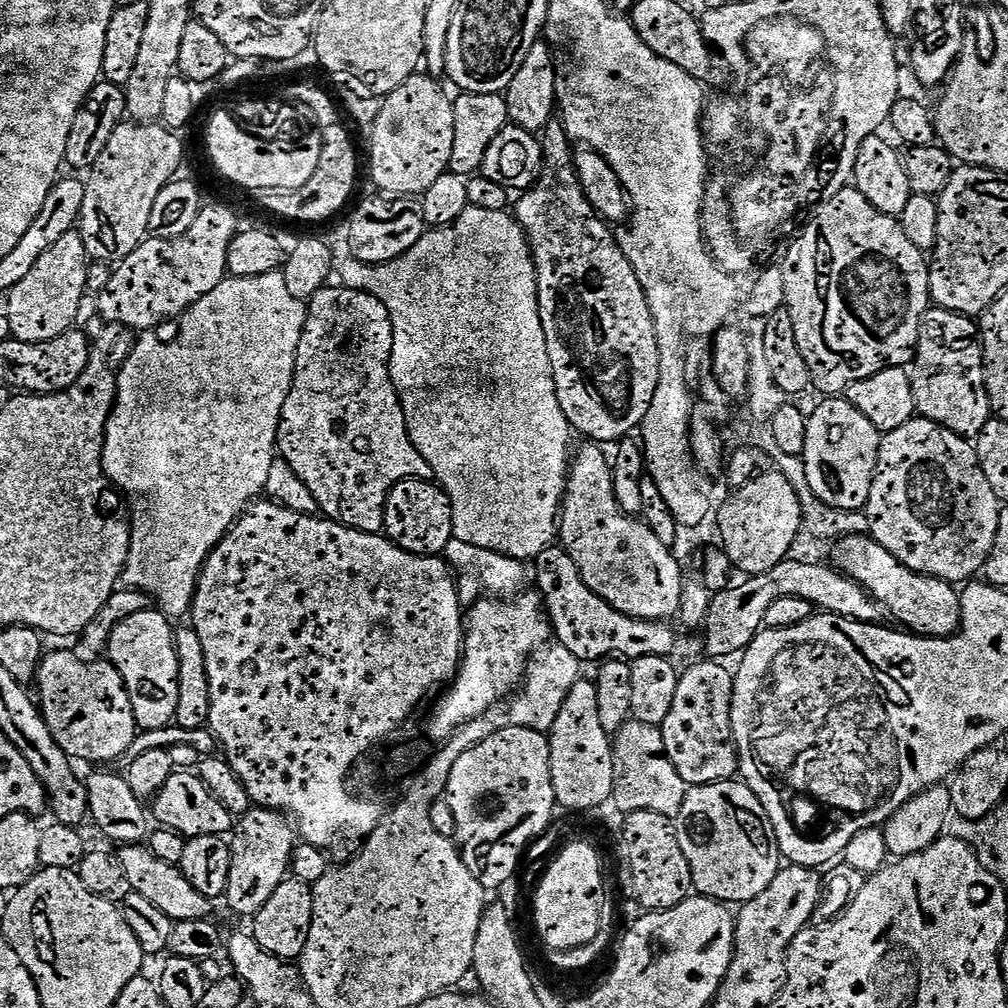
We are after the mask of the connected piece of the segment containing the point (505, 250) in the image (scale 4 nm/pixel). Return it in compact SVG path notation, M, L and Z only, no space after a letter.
M469 206L460 217L456 219L452 225L446 228L433 228L425 232L424 236L412 249L404 256L394 258L385 264L364 264L353 258L345 258L340 264L337 263L334 268L335 275L340 275L339 283L346 288L353 288L359 292L368 292L374 298L378 298L378 302L382 302L382 306L386 306L386 310L390 314L390 322L392 323L392 333L394 334L394 346L392 347L392 357L390 358L390 378L394 382L394 390L400 399L400 405L404 411L406 418L406 426L410 434L410 442L414 442L414 446L418 450L418 454L422 454L422 458L426 458L426 462L432 468L432 475L438 481L441 488L444 489L446 495L452 500L452 534L453 537L467 544L480 546L486 550L500 552L503 556L509 556L521 562L535 561L545 550L553 547L558 540L558 521L562 515L562 505L564 503L564 486L568 482L568 469L570 467L570 448L568 452L568 436L570 437L570 425L568 422L568 413L560 408L560 394L558 386L554 382L554 370L550 366L550 354L546 354L544 349L544 331L542 330L542 322L540 321L540 303L538 302L538 294L536 293L536 261L532 254L532 247L528 243L528 237L525 236L523 228L516 223L511 215L508 216L504 212L499 212L496 208L476 208Z

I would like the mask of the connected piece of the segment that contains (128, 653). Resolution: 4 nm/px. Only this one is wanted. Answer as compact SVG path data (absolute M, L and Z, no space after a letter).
M159 610L138 612L125 618L109 638L106 656L116 667L128 691L137 729L149 732L167 728L178 710L178 654L169 617Z

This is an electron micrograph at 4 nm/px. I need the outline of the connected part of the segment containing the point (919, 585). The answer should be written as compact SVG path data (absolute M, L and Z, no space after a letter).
M890 553L884 554L884 572L890 574L890 588L894 588L894 609L890 614L900 620L907 631L927 639L943 639L959 631L961 602L959 591L947 580L924 576L900 564Z

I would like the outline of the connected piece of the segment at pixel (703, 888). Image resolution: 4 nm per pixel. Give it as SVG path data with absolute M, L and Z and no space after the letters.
M739 779L689 787L674 823L678 846L690 862L692 887L709 900L746 905L758 898L780 872L780 847L764 817L762 802Z

